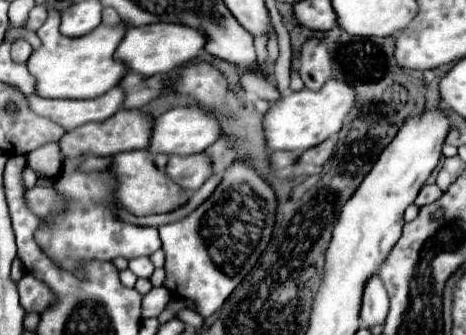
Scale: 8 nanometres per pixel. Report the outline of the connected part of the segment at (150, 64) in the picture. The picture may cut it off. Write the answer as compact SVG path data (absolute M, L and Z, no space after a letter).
M155 23L155 25L143 25L143 27L129 27L121 45L117 47L115 59L123 61L129 71L151 77L157 73L161 75L171 73L195 61L203 51L203 47L205 47L205 37L197 29L181 23Z

